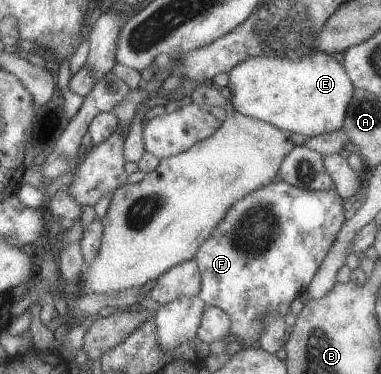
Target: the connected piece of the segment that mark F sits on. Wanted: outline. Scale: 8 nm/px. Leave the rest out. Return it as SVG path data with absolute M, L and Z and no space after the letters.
M283 180L271 182L265 186L265 188L258 188L257 190L253 190L253 192L248 192L241 200L237 200L237 202L231 204L231 208L227 208L223 220L220 220L219 224L211 230L211 236L208 236L207 240L197 248L197 252L192 259L198 266L200 276L200 291L198 296L205 302L205 305L220 308L221 311L229 316L230 338L239 338L245 346L248 346L250 343L258 341L259 336L261 336L261 316L285 315L287 310L289 310L291 300L296 296L300 296L305 291L305 288L307 288L307 285L311 282L311 278L313 278L313 275L317 272L319 264L321 264L321 261L325 258L328 248L331 248L331 244L333 244L333 240L335 240L335 235L343 224L344 209L345 206L341 202L341 198L335 188L310 191L291 186Z

